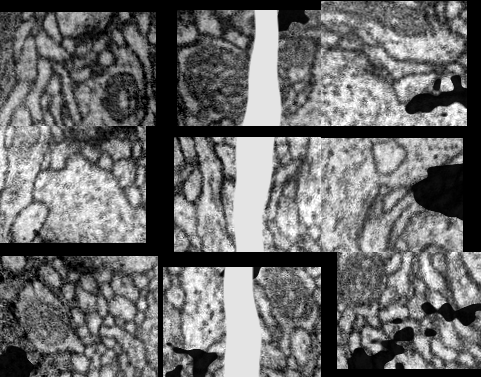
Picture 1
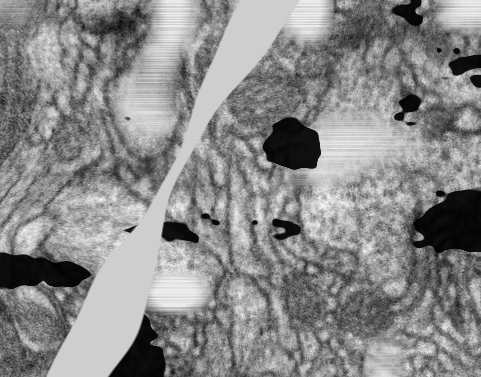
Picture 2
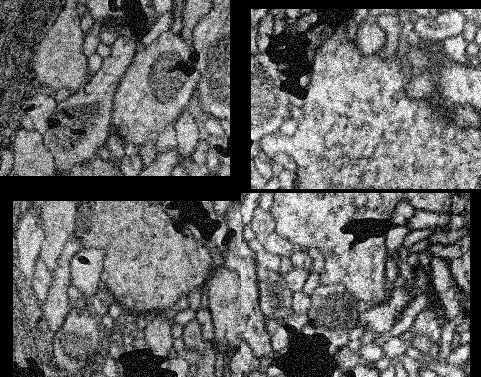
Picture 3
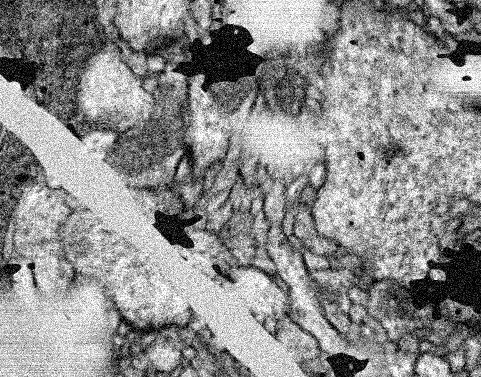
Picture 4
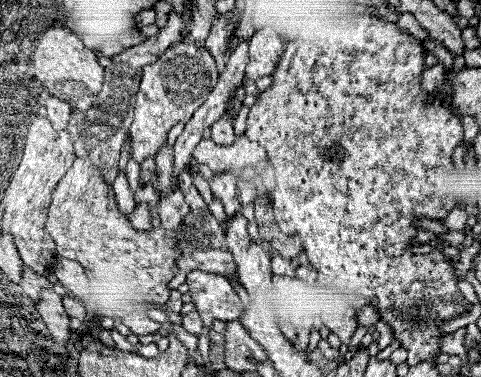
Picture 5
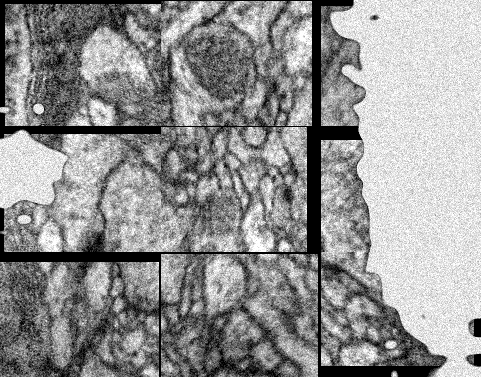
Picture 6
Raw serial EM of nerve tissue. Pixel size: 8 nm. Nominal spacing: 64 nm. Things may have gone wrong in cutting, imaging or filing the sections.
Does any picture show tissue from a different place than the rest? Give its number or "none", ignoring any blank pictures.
none

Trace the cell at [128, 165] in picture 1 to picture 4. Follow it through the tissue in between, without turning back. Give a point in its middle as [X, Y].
[222, 187]

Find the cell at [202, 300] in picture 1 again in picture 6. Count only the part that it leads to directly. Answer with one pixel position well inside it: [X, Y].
[225, 282]

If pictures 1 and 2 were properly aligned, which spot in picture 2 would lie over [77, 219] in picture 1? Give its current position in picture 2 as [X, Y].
[96, 239]

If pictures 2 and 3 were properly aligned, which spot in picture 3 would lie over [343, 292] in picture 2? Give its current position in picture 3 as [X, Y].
[317, 292]

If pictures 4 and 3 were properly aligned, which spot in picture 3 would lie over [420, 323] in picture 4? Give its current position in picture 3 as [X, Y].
[353, 335]

